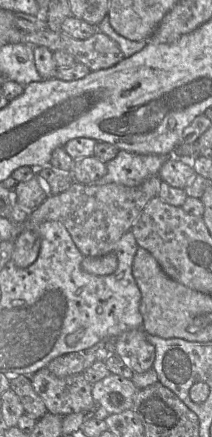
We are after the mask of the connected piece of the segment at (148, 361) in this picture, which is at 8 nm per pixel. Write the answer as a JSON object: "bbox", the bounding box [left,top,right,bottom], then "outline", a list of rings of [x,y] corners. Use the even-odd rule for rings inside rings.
{"bbox":[115,329,155,373],"outline":[[[132,329],[120,334],[116,339],[115,352],[134,373],[145,373],[153,368],[155,347],[148,341],[142,329]]]}

